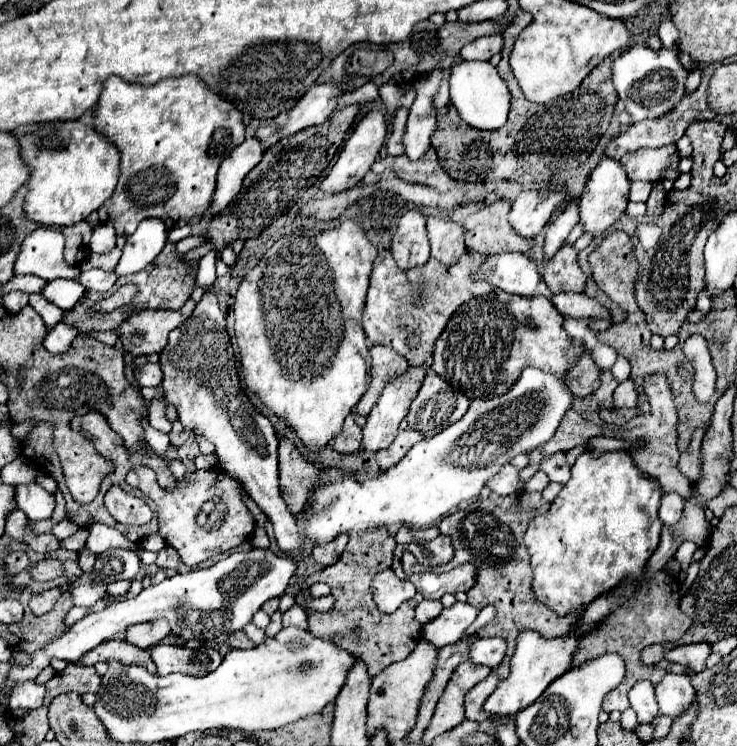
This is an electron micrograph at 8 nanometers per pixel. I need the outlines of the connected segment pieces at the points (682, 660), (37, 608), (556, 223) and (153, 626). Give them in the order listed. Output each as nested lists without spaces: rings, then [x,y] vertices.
[[[705,642],[699,644],[687,644],[687,646],[677,646],[669,652],[665,652],[667,662],[679,662],[683,666],[695,668],[697,672],[705,670],[705,660],[711,654],[711,646]]]
[[[53,588],[53,590],[47,590],[47,592],[39,592],[39,594],[33,594],[29,606],[31,610],[41,616],[45,612],[49,612],[49,608],[53,608],[53,604],[61,598],[61,588]]]
[[[573,200],[567,204],[563,214],[559,214],[549,226],[547,226],[547,238],[545,238],[545,258],[553,258],[555,252],[565,244],[569,232],[579,222],[579,200]]]
[[[161,618],[161,620],[151,620],[151,622],[129,626],[125,640],[147,650],[147,648],[163,642],[169,634],[171,634],[169,622],[165,618]]]

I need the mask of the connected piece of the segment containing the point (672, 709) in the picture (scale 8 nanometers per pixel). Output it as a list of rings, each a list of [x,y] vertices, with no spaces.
[[[667,672],[655,686],[655,694],[659,702],[659,714],[673,720],[677,720],[695,702],[695,688],[687,674]]]

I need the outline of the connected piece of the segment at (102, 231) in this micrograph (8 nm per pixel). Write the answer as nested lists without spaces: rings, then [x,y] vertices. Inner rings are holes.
[[[99,224],[93,230],[91,242],[89,242],[89,250],[97,252],[97,254],[105,254],[105,252],[109,252],[109,250],[115,248],[115,242],[117,242],[115,228],[111,224]]]

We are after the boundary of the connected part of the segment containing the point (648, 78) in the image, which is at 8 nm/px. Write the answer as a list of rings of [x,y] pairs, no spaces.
[[[631,46],[613,60],[611,68],[615,90],[625,102],[625,110],[629,112],[633,122],[665,116],[665,112],[675,108],[685,96],[687,70],[681,68],[675,50],[651,50],[649,46]]]

